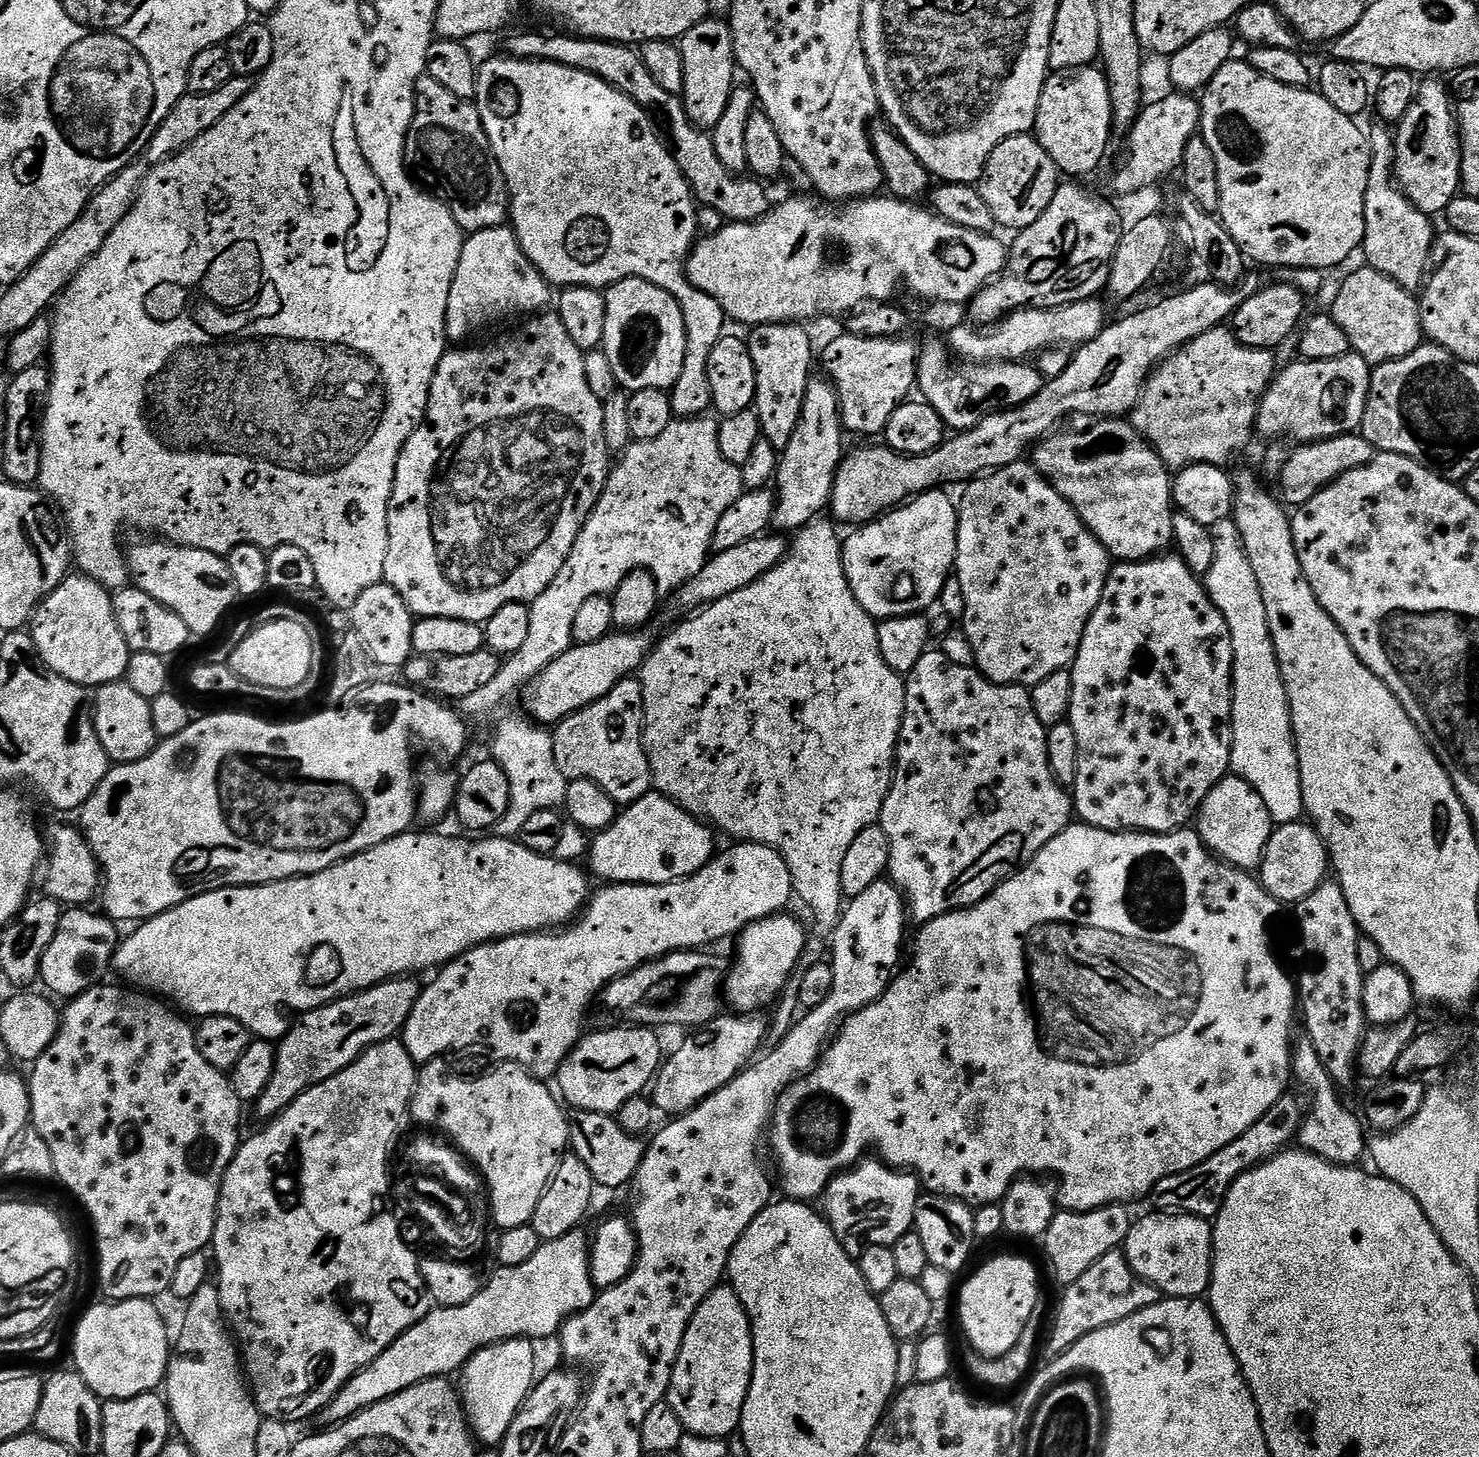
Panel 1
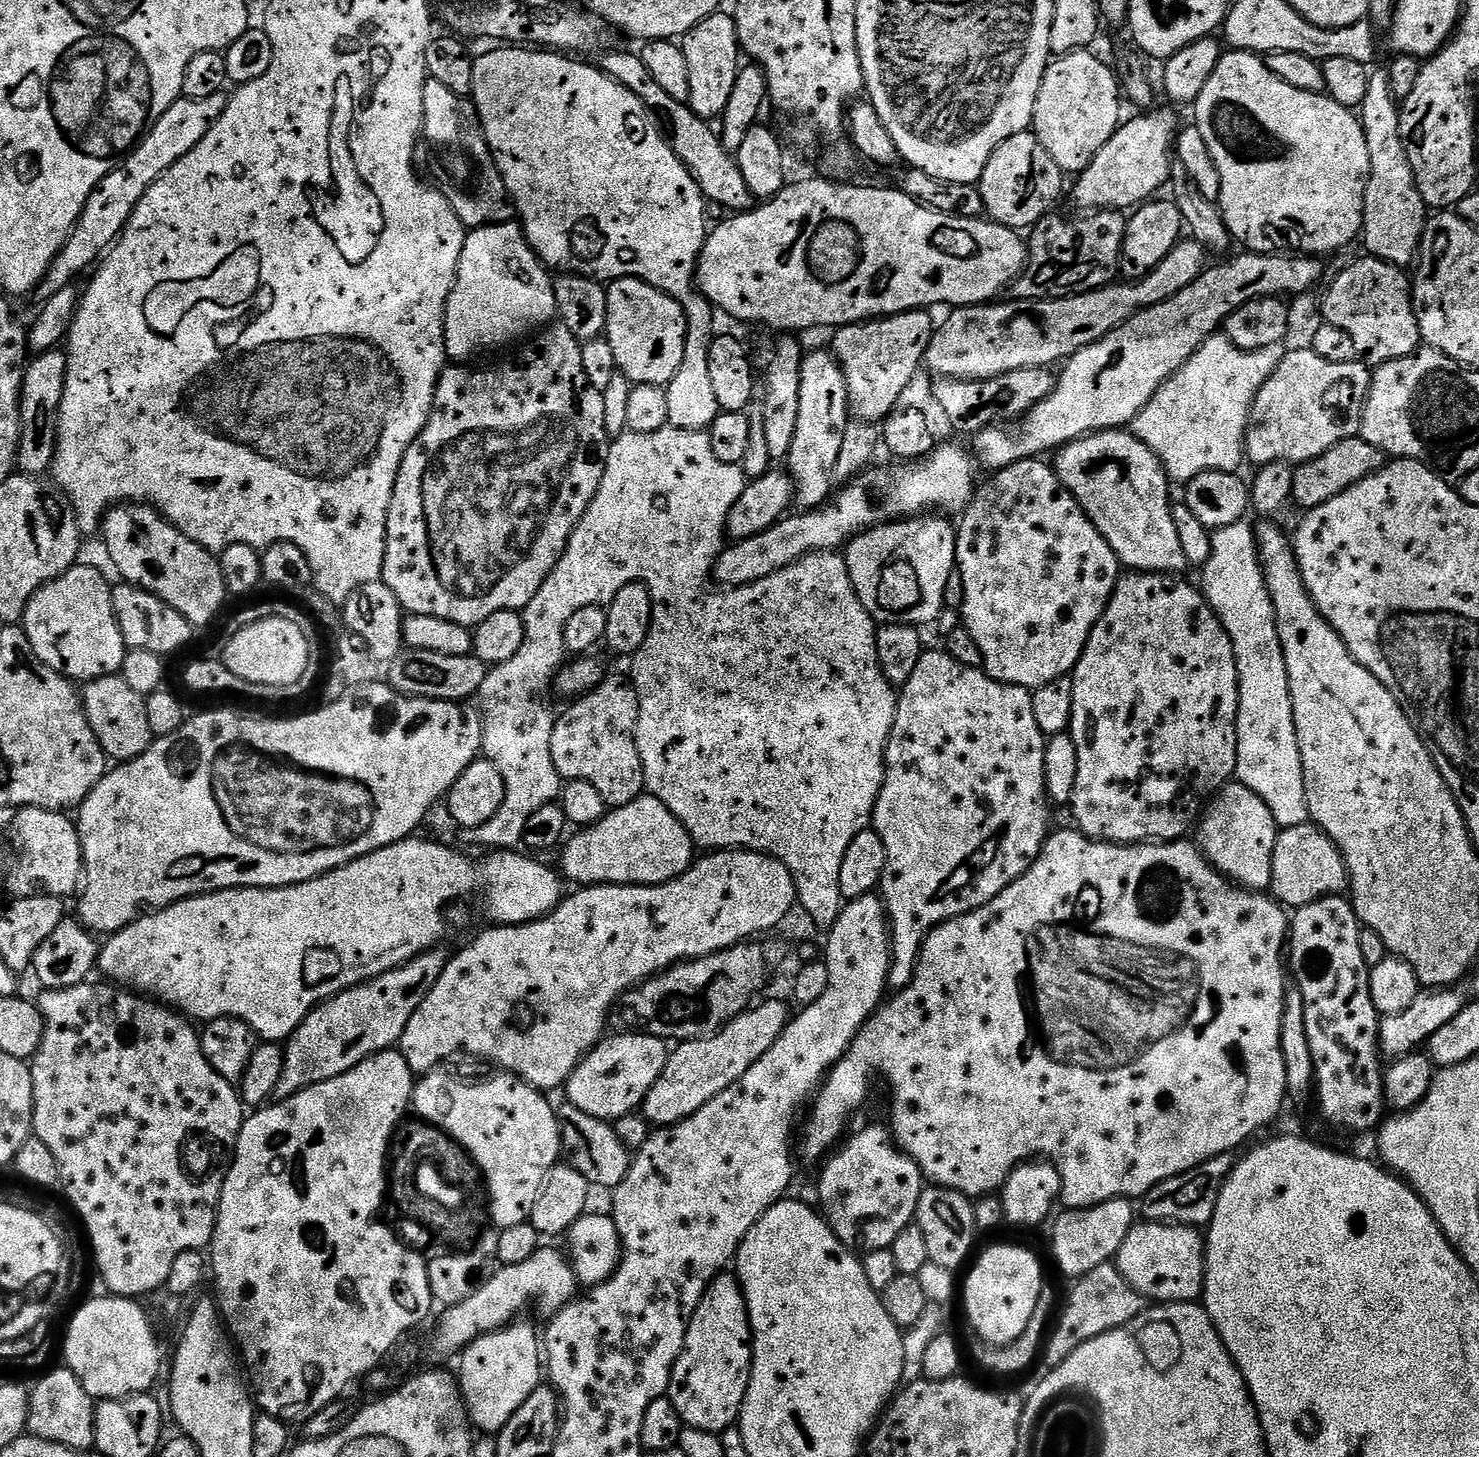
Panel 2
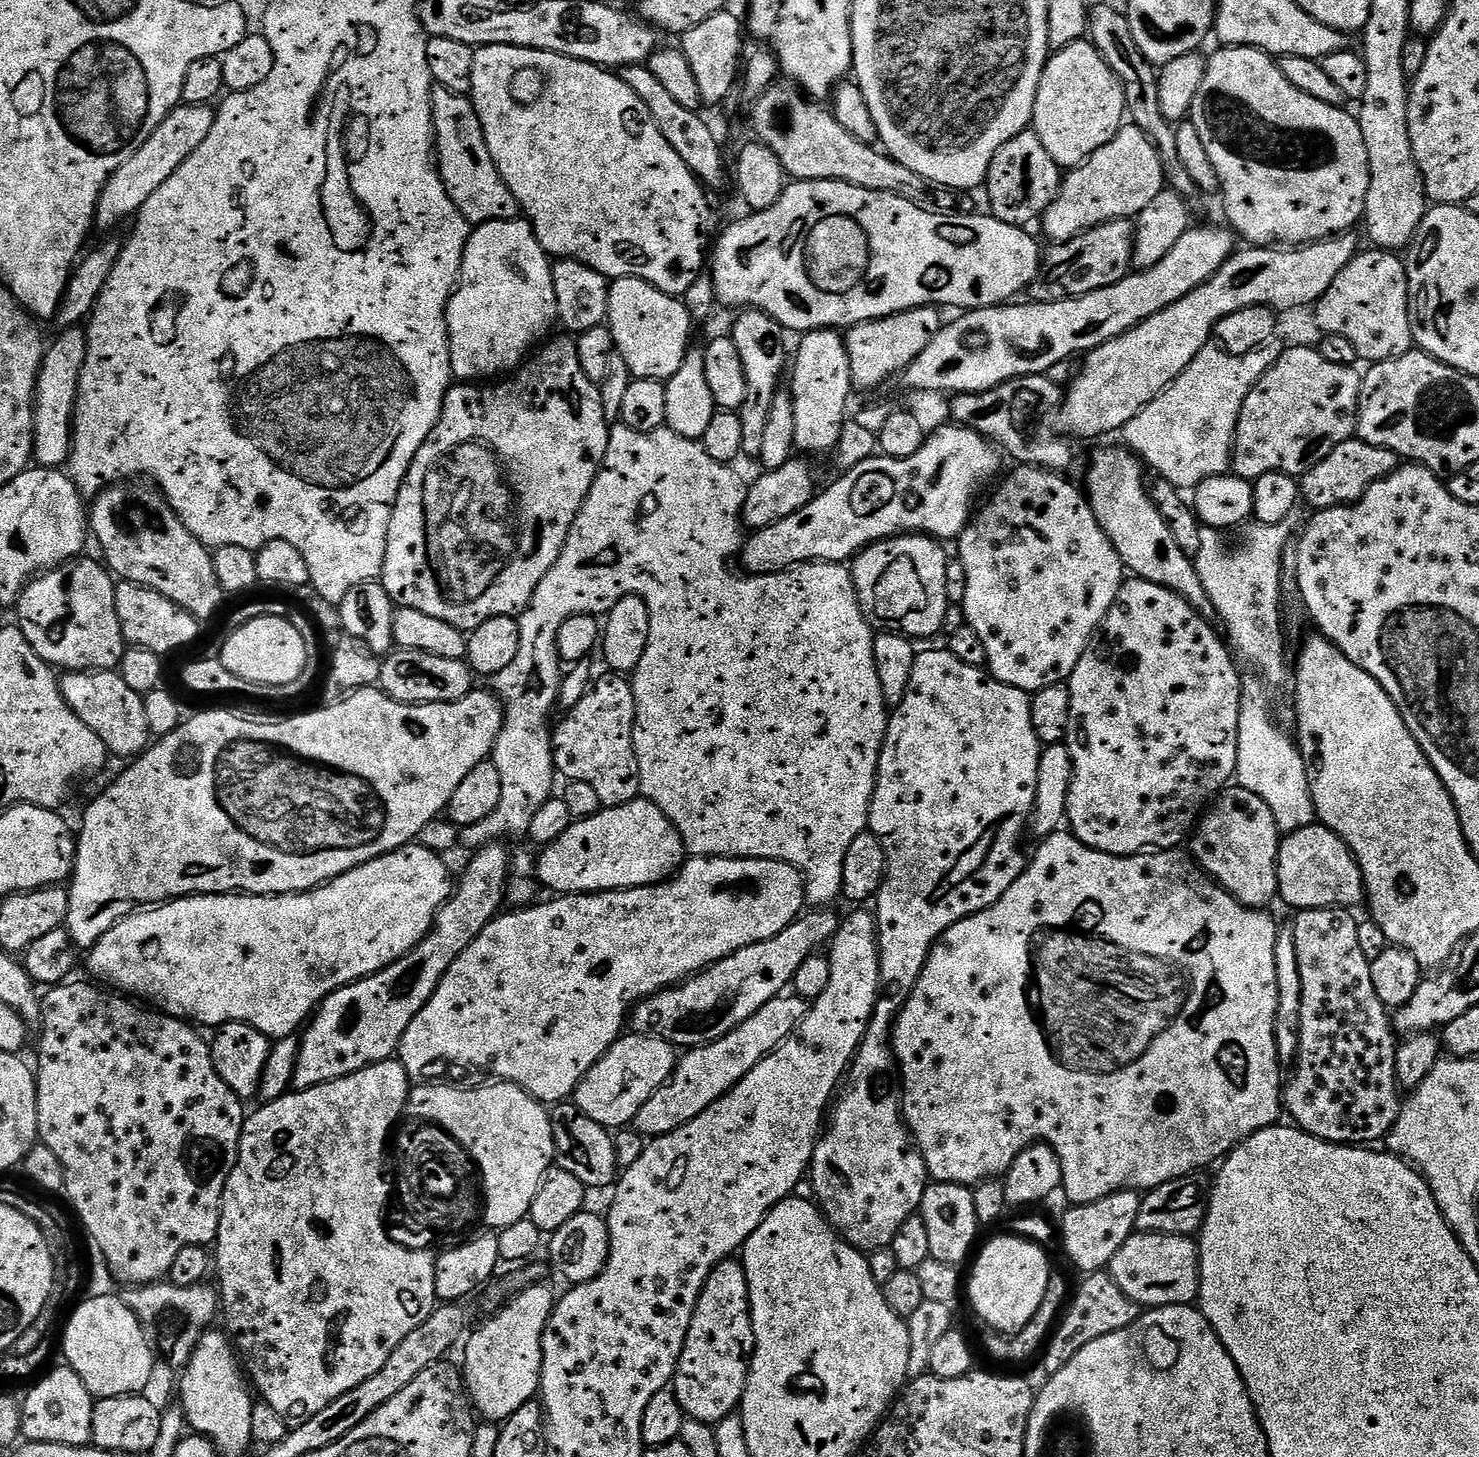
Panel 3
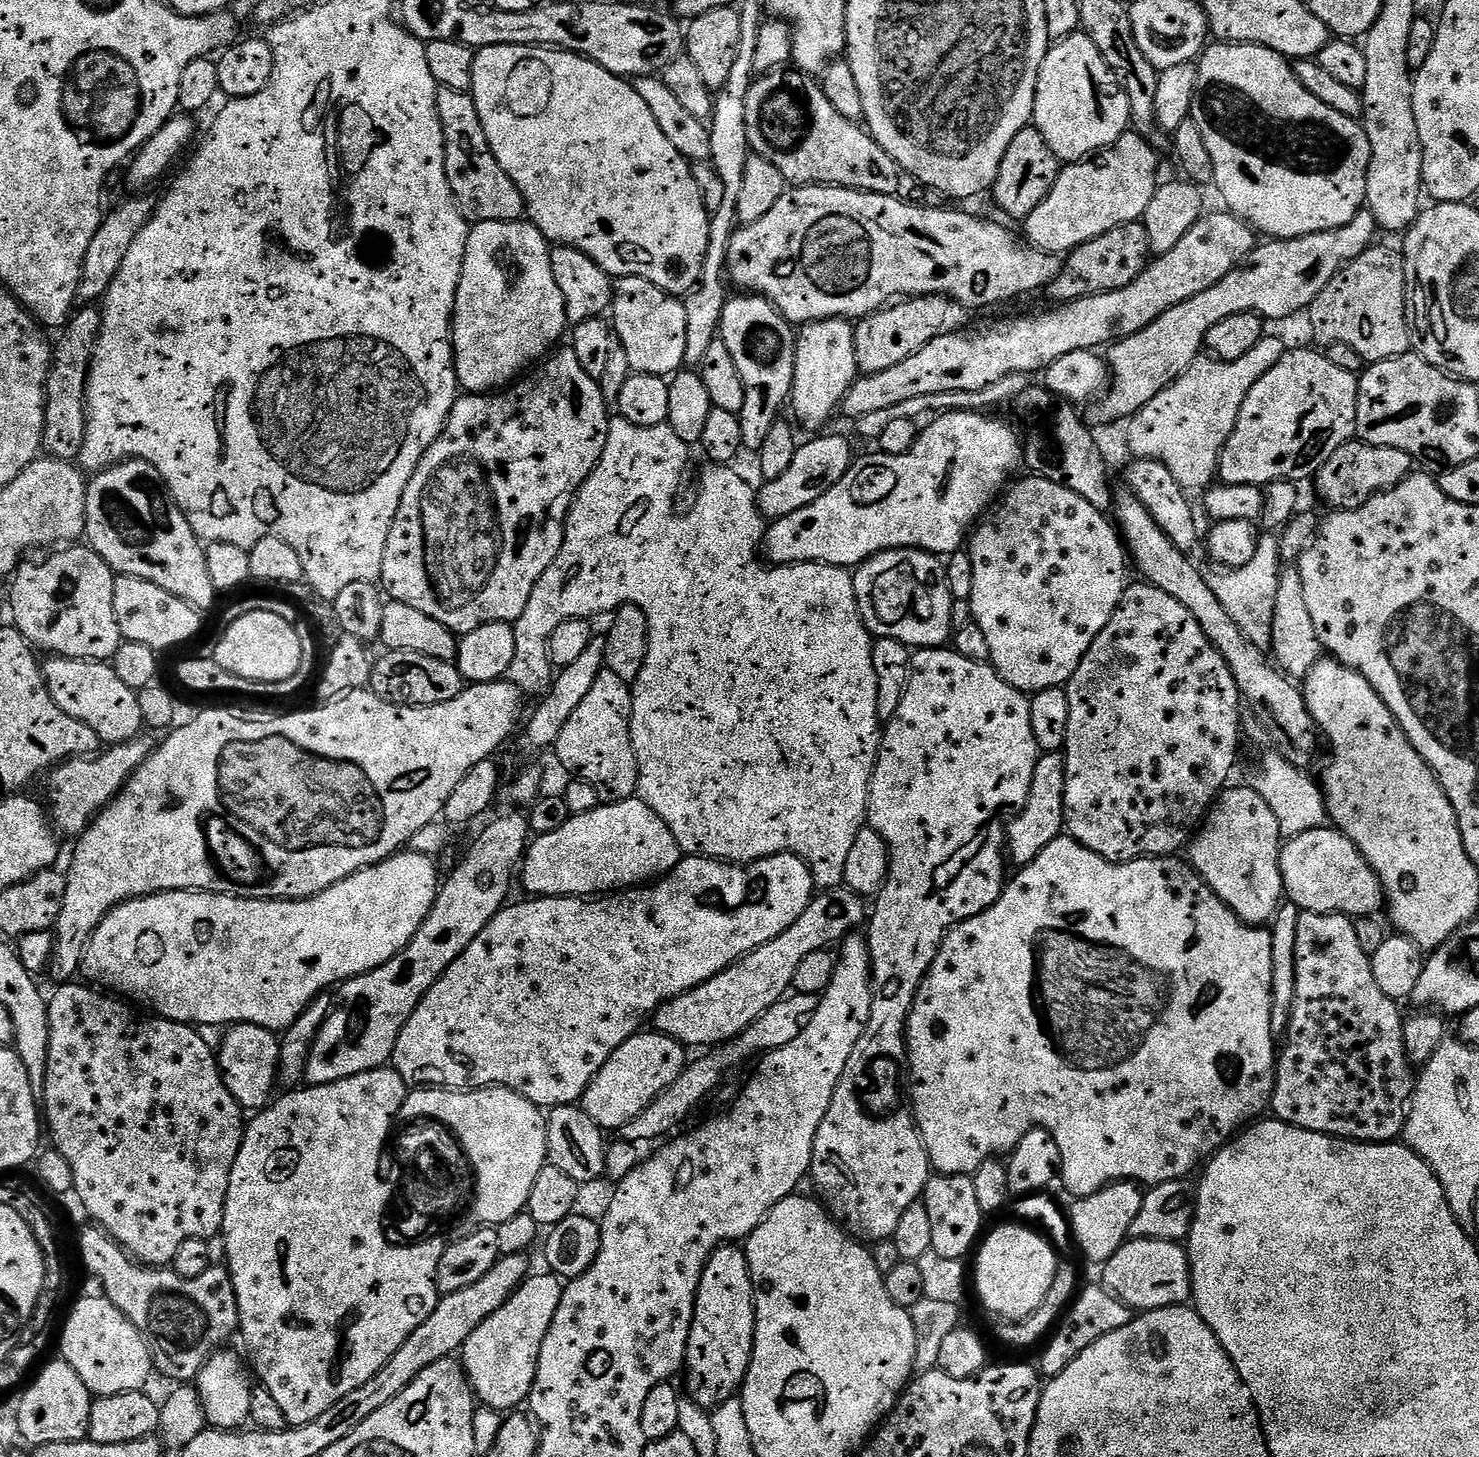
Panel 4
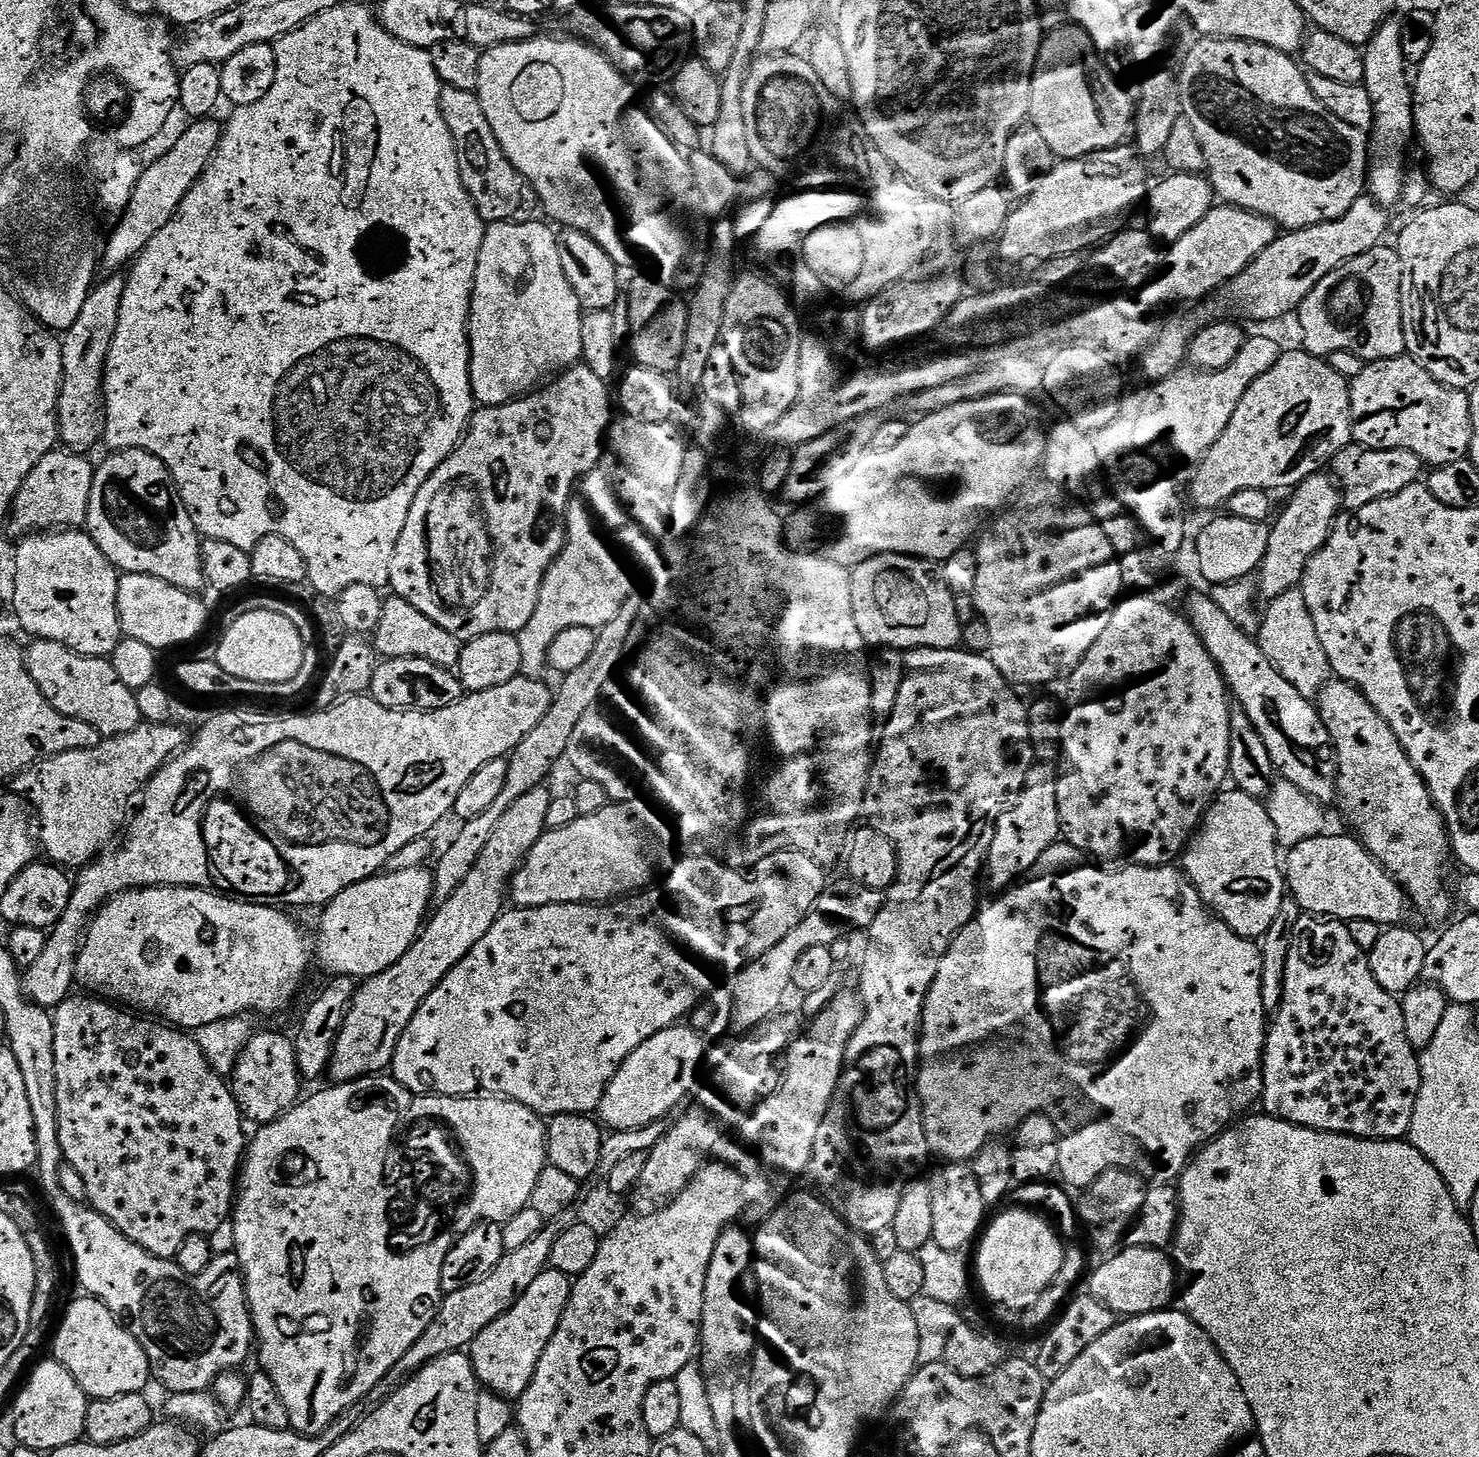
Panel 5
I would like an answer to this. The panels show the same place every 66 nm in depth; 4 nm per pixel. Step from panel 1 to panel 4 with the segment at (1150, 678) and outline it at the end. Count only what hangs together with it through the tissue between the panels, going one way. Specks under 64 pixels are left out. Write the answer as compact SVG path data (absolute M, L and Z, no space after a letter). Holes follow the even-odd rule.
M1139 583L1134 585L1133 588L1132 585L1125 587L1124 597L1120 600L1120 605L1114 610L1110 622L1100 631L1098 638L1094 638L1090 650L1086 650L1078 670L1074 670L1074 674L1066 685L1068 697L1070 698L1070 722L1066 726L1066 738L1064 739L1064 747L1062 749L1064 761L1066 762L1066 794L1064 795L1064 823L1066 825L1066 832L1067 835L1071 836L1073 840L1077 840L1082 846L1094 850L1094 854L1098 854L1115 864L1125 864L1131 860L1138 860L1142 856L1170 856L1179 853L1179 848L1184 843L1185 847L1193 839L1194 833L1201 827L1202 821L1207 817L1212 805L1216 803L1220 793L1225 791L1226 785L1229 783L1229 781L1227 782L1228 775L1231 774L1232 767L1236 764L1236 751L1240 748L1240 704L1242 708L1242 697L1238 686L1234 682L1234 674L1230 674L1230 666L1226 666L1222 654L1206 638L1206 634L1202 630L1202 626L1194 618L1194 614L1190 614L1190 610L1186 610L1186 606L1182 606L1182 602L1178 602L1178 598L1166 594L1166 590L1158 590L1150 583Z

